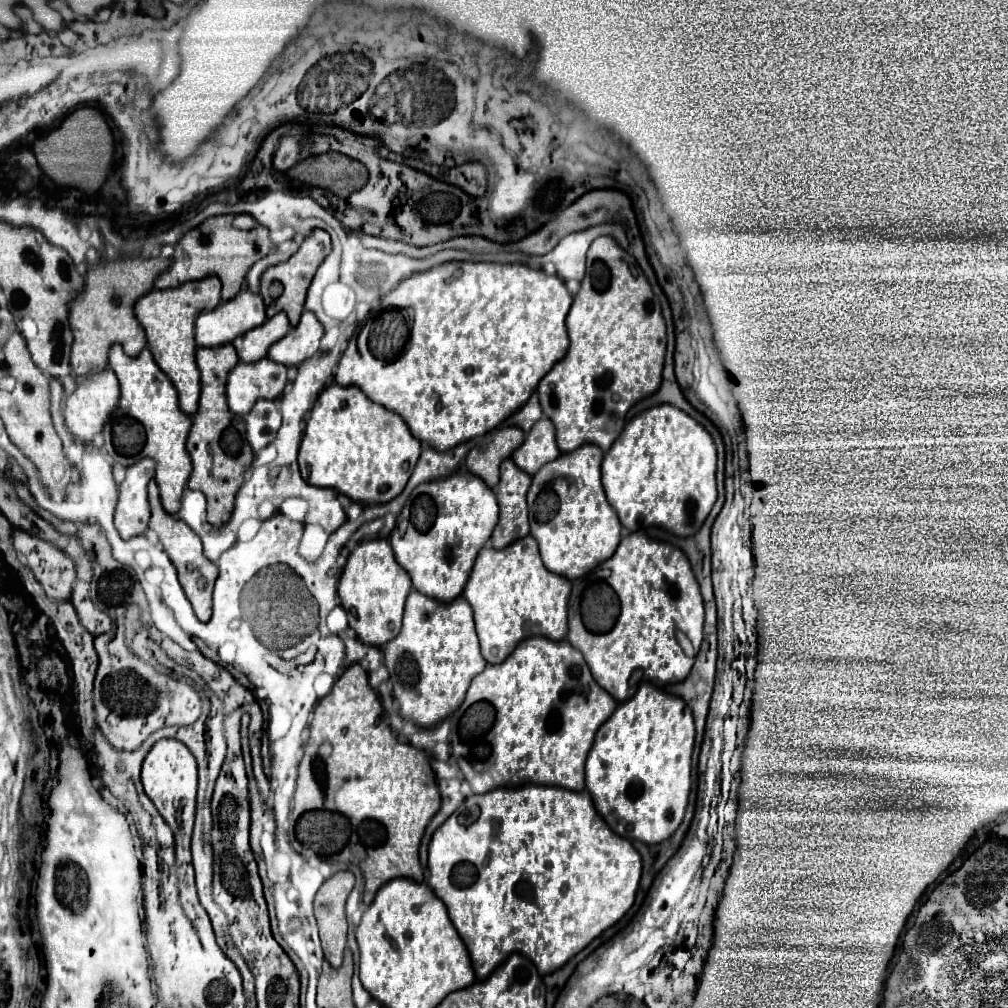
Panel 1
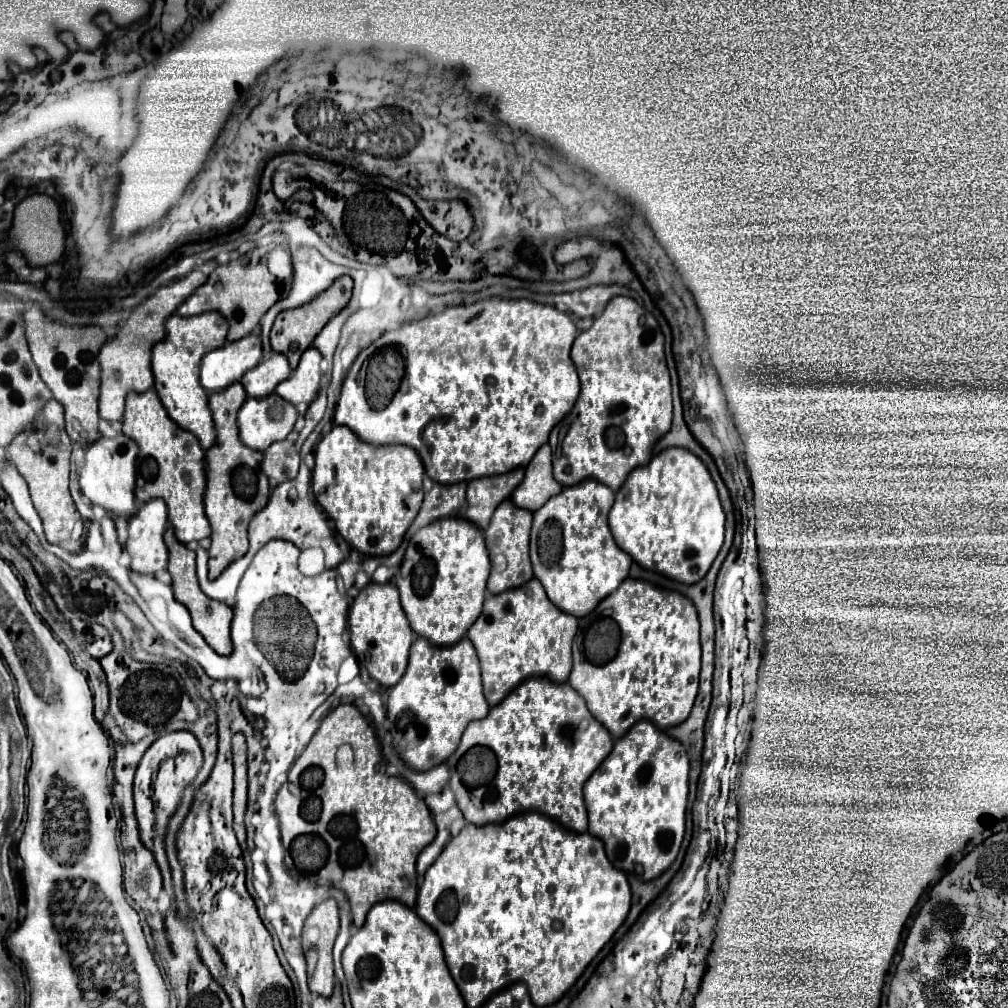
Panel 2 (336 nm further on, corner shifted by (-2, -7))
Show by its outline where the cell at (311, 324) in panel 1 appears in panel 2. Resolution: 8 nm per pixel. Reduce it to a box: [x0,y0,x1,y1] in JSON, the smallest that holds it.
[276,345,322,405]

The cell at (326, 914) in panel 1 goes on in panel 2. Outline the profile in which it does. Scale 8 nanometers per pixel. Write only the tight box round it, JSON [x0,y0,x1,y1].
[302,899,340,995]

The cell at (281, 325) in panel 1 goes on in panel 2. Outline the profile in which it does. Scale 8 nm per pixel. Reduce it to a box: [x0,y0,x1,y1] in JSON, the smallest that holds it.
[242,353,290,397]

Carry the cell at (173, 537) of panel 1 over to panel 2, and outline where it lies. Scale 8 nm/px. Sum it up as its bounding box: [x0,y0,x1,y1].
[164,529,232,655]

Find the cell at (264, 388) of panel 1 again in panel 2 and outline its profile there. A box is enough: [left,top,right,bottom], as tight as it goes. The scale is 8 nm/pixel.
[238,393,296,451]

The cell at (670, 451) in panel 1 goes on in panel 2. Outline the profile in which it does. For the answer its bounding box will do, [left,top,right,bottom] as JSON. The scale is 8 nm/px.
[608,447,724,583]

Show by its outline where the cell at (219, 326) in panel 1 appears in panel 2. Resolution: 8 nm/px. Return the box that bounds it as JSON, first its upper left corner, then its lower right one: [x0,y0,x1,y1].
[200,333,262,393]

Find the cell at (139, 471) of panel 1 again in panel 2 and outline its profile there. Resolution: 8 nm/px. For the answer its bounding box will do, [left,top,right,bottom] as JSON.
[126,499,168,573]

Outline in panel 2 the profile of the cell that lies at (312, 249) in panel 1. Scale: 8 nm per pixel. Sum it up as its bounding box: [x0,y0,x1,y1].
[270,275,352,367]

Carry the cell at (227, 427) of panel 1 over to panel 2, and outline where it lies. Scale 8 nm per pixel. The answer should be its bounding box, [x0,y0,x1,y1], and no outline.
[204,383,270,579]

